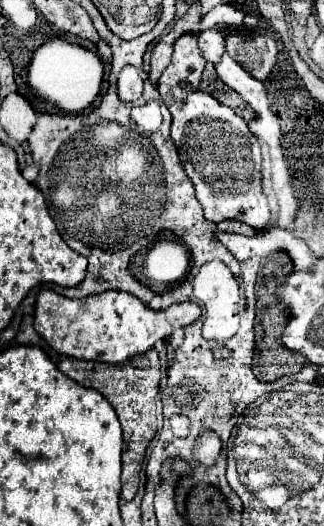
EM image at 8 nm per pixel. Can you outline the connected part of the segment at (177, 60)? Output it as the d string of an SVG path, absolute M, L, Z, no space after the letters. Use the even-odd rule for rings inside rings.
M184 34L174 42L174 52L172 52L172 62L170 66L162 72L158 80L158 92L168 106L172 114L172 140L178 148L178 156L182 162L182 168L186 170L188 178L192 180L196 188L196 198L200 206L204 208L204 216L212 222L222 222L222 220L240 220L250 224L256 230L264 230L272 224L272 212L268 198L262 190L262 152L260 152L260 142L258 138L248 130L248 124L244 118L240 118L232 108L220 104L210 92L202 90L202 70L206 66L206 60L198 48L198 38L196 34ZM180 84L190 84L190 88L182 88Z

